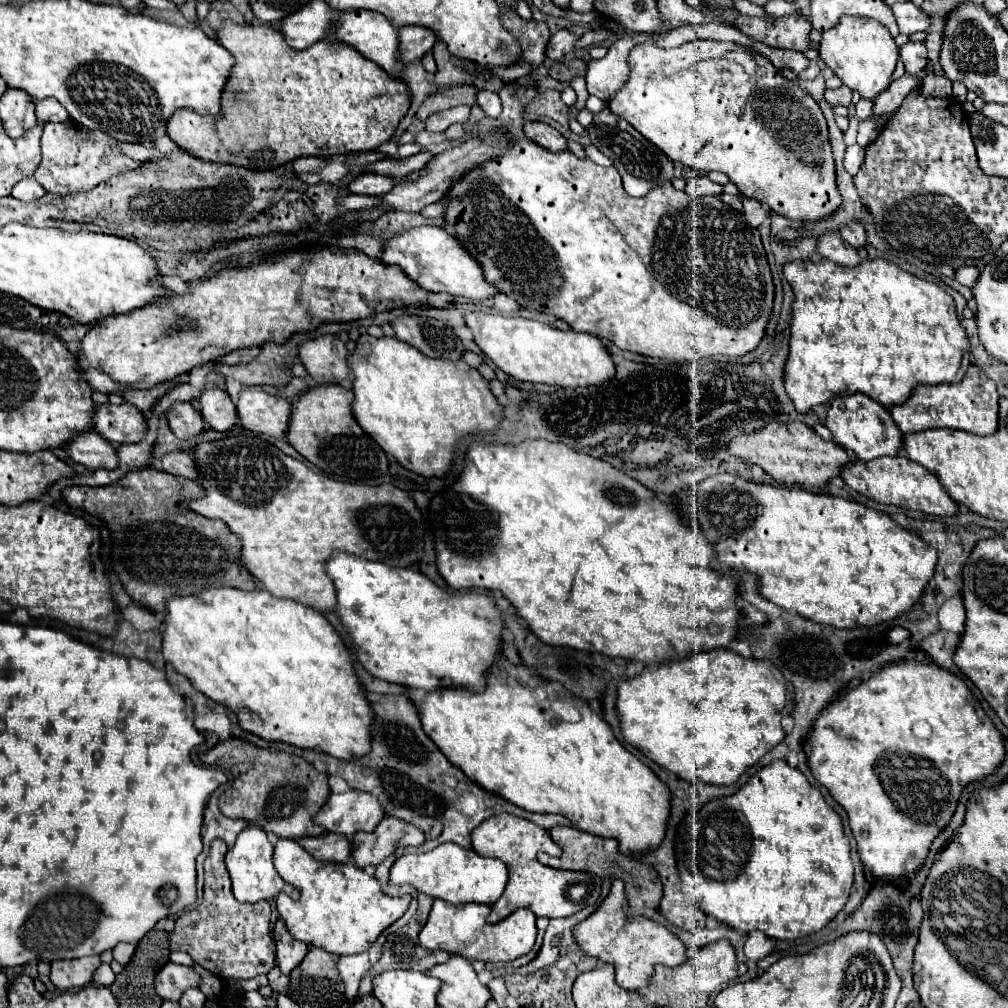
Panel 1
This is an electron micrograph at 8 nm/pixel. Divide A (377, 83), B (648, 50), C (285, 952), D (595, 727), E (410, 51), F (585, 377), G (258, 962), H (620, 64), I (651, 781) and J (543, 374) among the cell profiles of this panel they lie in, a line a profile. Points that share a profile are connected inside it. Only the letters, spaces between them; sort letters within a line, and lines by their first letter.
A
B
C
D I
E
F J
G
H

